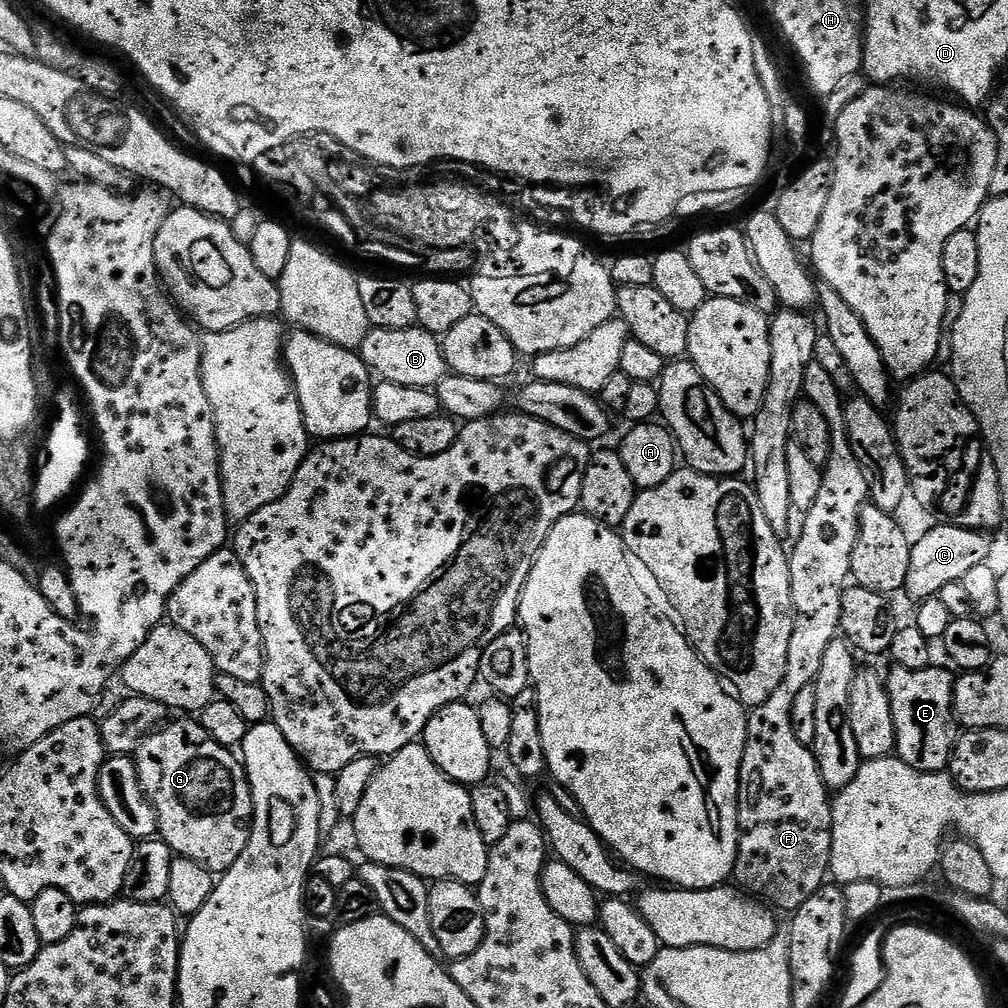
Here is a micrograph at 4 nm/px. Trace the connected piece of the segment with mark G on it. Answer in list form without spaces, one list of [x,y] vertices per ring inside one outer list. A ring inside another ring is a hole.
[[[180,719],[184,720],[176,720],[173,724],[171,722],[165,723],[159,730],[148,733],[143,742],[140,743],[139,748],[134,753],[138,778],[140,785],[144,788],[144,795],[148,797],[152,809],[156,811],[156,827],[159,839],[172,847],[172,851],[177,857],[192,859],[194,863],[200,864],[212,874],[223,874],[228,871],[230,866],[234,866],[234,862],[238,862],[242,850],[246,850],[246,842],[252,836],[252,791],[248,785],[248,776],[244,772],[241,757],[233,749],[224,748],[218,742],[214,742],[214,738],[210,738],[210,734],[201,726],[199,719]]]

